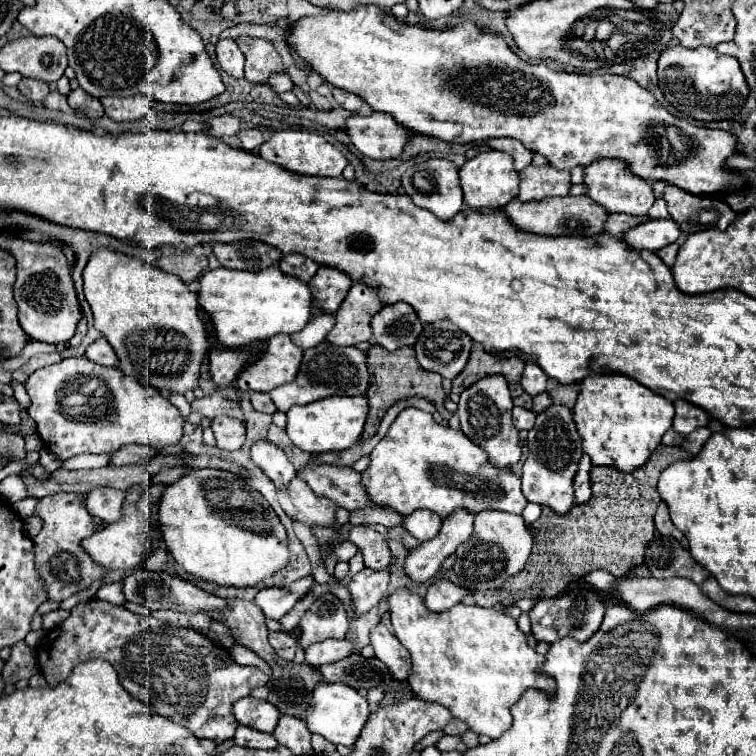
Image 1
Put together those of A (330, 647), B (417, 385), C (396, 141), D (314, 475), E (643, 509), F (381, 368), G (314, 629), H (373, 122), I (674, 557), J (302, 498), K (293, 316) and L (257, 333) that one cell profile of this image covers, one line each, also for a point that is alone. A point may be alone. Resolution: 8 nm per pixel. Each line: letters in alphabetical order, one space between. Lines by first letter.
A
B F
C H
D
E
G
I
J
K L

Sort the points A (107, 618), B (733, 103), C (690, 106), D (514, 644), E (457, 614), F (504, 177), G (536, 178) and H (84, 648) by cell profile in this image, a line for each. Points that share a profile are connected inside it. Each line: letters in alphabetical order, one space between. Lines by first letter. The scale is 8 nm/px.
A H
B C
D E
F
G

